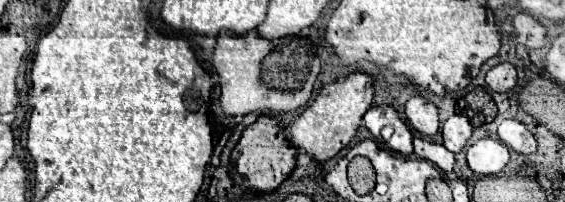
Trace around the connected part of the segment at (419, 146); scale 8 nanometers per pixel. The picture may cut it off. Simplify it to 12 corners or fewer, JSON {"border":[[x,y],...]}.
{"border":[[413,138],[415,154],[443,174],[449,174],[455,156],[443,146]]}

